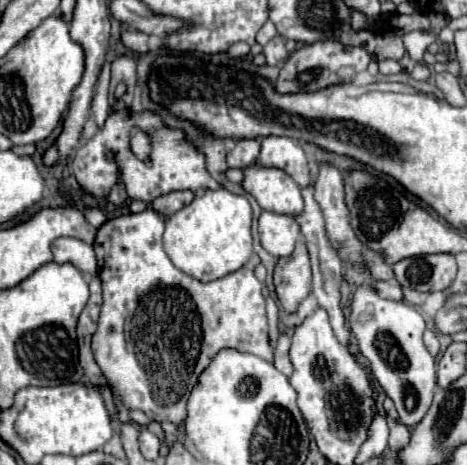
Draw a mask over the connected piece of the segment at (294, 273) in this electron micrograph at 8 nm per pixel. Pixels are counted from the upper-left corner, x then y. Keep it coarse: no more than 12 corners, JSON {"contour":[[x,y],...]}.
{"contour":[[303,243],[273,271],[275,293],[295,313],[311,293],[311,263]]}

